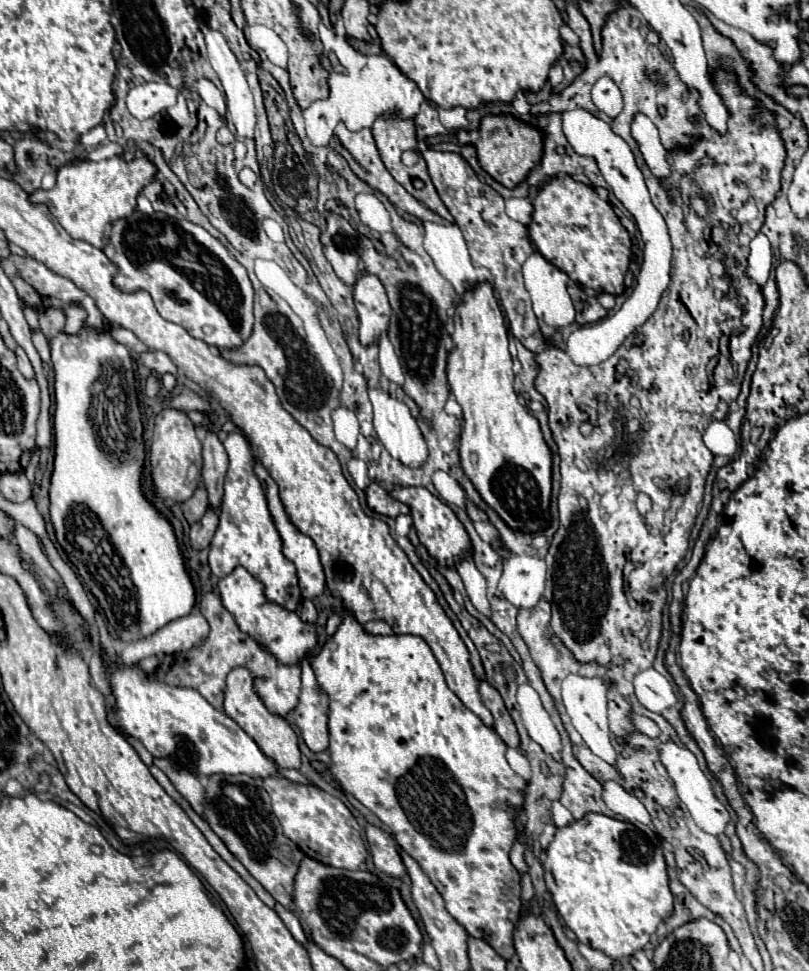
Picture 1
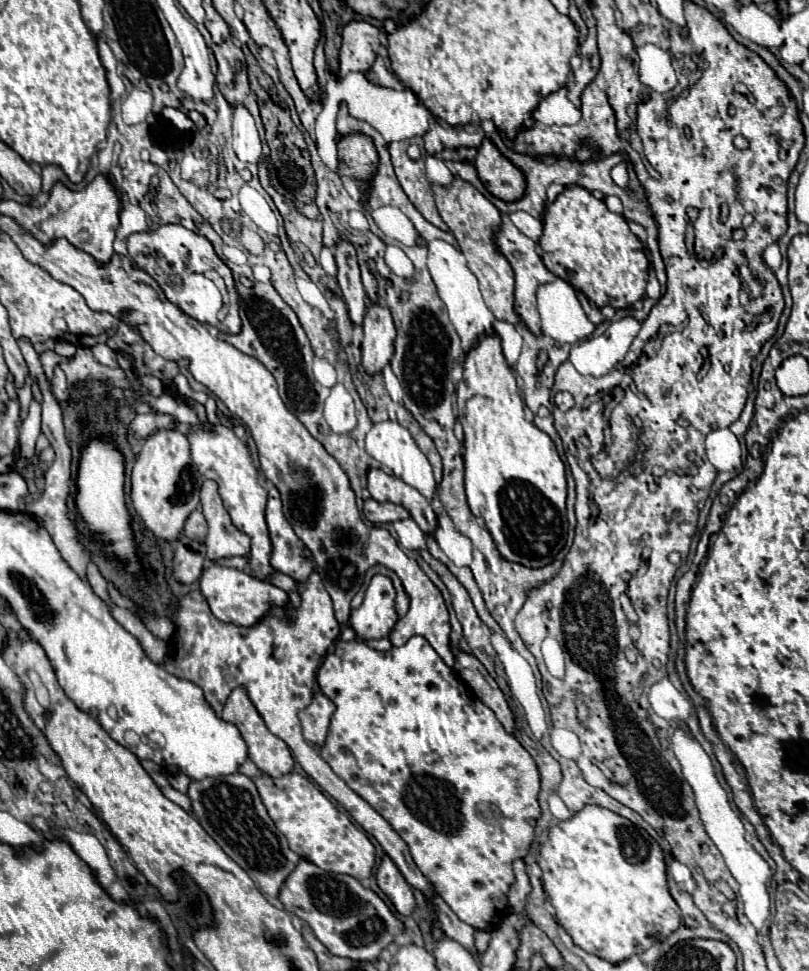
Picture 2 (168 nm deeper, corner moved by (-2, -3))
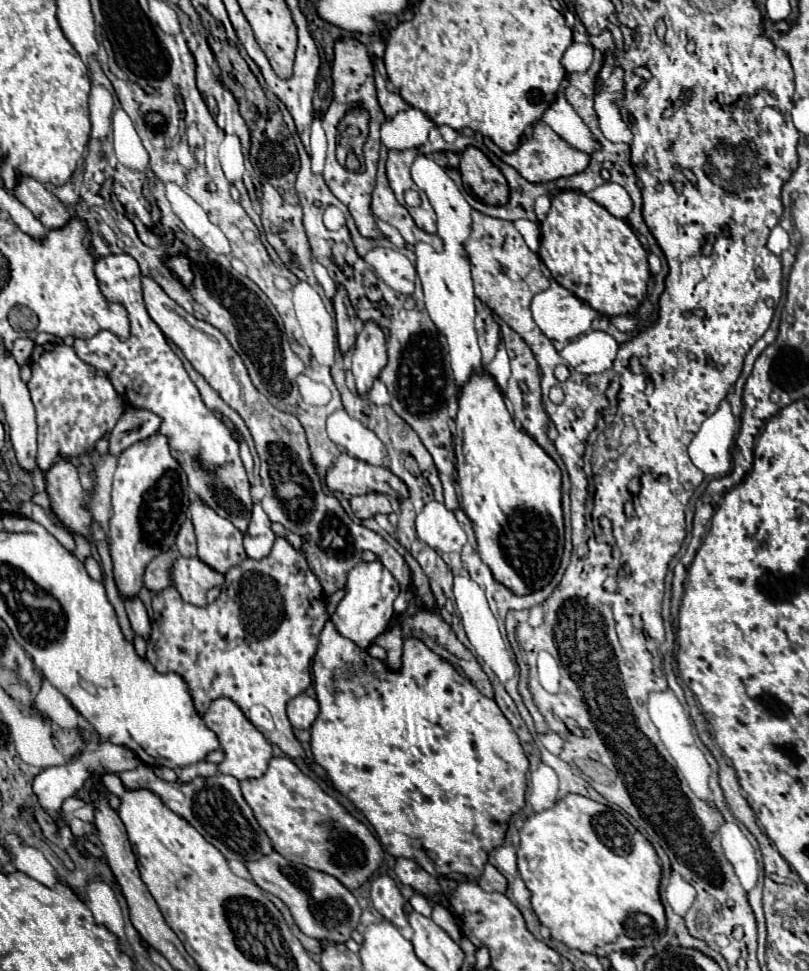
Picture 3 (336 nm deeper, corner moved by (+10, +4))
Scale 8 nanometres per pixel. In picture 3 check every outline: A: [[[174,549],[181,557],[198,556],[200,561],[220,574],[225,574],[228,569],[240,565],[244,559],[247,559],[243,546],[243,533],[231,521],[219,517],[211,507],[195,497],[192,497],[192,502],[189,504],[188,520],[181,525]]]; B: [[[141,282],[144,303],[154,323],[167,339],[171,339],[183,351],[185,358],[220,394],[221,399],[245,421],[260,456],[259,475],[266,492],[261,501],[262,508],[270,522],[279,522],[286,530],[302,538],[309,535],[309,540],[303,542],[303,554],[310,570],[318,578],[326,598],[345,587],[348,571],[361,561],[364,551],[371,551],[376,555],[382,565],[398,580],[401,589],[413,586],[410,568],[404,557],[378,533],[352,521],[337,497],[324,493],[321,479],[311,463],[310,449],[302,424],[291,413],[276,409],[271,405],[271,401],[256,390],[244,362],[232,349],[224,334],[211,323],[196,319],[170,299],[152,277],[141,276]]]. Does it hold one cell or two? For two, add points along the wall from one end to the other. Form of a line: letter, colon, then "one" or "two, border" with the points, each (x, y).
A: two, border (188, 519), (193, 527), (197, 555)
B: one

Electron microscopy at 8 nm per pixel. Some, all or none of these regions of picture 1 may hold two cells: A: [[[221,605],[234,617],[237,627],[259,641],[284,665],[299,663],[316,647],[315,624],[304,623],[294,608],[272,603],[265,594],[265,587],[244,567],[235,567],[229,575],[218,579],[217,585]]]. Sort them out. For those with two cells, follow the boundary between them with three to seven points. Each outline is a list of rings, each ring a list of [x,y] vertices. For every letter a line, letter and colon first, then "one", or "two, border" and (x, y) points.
A: one

